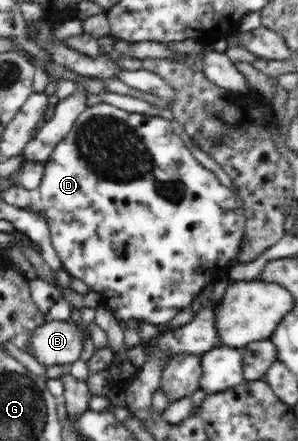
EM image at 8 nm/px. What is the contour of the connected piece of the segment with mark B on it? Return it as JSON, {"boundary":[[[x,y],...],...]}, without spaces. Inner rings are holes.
{"boundary":[[[46,320],[31,332],[27,352],[46,367],[55,364],[70,366],[79,359],[83,338],[88,333],[83,332],[84,327],[69,321]]]}

